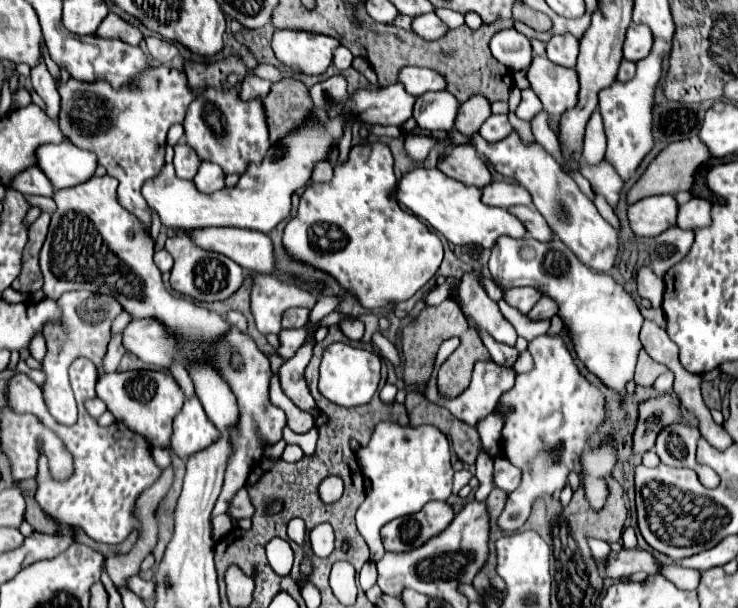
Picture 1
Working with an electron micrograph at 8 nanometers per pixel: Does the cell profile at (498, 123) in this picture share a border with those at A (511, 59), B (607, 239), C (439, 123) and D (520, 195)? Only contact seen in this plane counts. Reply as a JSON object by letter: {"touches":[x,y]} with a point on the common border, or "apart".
{"A":"apart","B":{"touches":[493,141]},"C":"apart","D":"apart"}

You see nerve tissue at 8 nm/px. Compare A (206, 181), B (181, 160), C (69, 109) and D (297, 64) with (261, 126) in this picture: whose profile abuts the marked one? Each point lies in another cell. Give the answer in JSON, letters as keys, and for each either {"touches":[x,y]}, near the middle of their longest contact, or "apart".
{"A":{"touches":[217,165]},"B":{"touches":[194,150]},"C":{"touches":[192,92]},"D":"apart"}

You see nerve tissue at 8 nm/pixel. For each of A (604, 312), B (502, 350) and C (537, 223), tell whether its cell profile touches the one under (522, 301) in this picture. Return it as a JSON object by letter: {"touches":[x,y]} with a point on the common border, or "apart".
{"A":{"touches":[525,286]},"B":"apart","C":"apart"}

